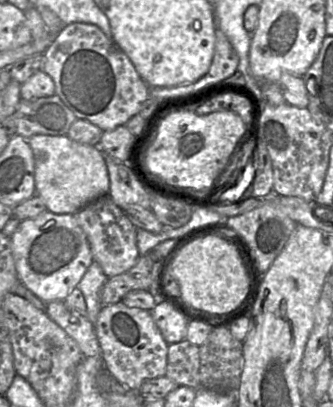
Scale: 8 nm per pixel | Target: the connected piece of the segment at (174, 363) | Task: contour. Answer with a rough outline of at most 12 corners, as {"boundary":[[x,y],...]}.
{"boundary":[[168,345],[165,376],[200,388],[199,347]]}

